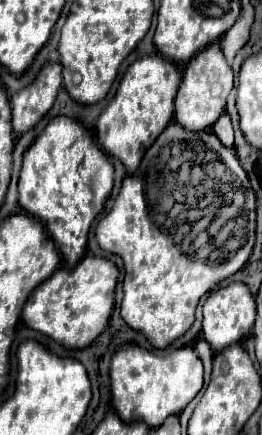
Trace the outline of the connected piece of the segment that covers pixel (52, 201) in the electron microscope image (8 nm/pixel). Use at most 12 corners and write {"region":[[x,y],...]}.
{"region":[[77,119],[23,155],[19,205],[67,267],[111,189],[113,165]]}

